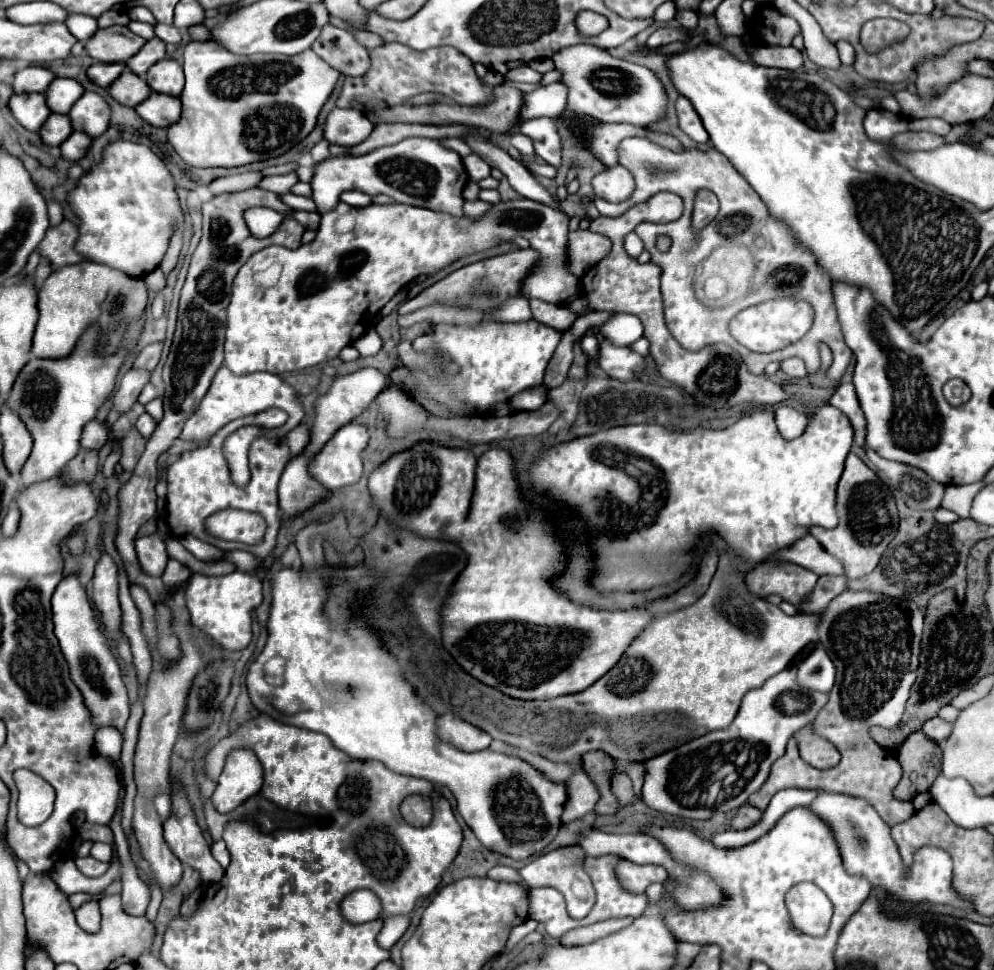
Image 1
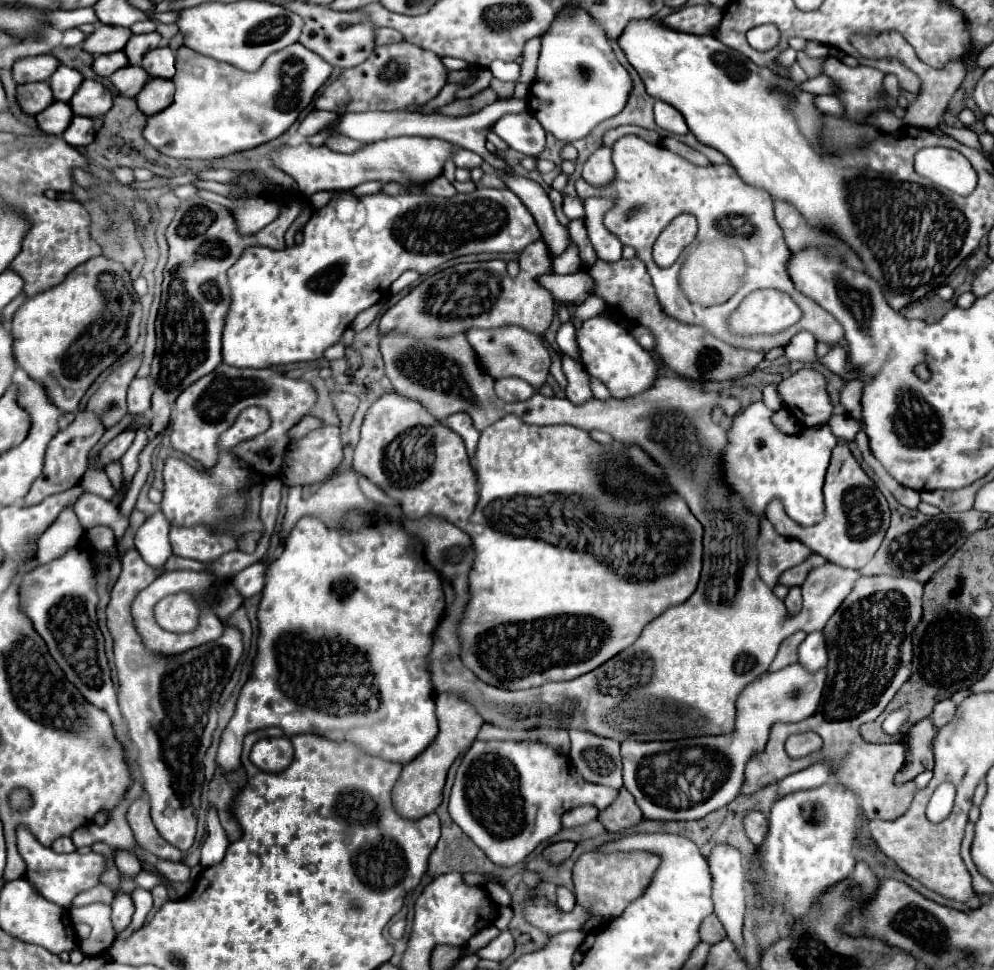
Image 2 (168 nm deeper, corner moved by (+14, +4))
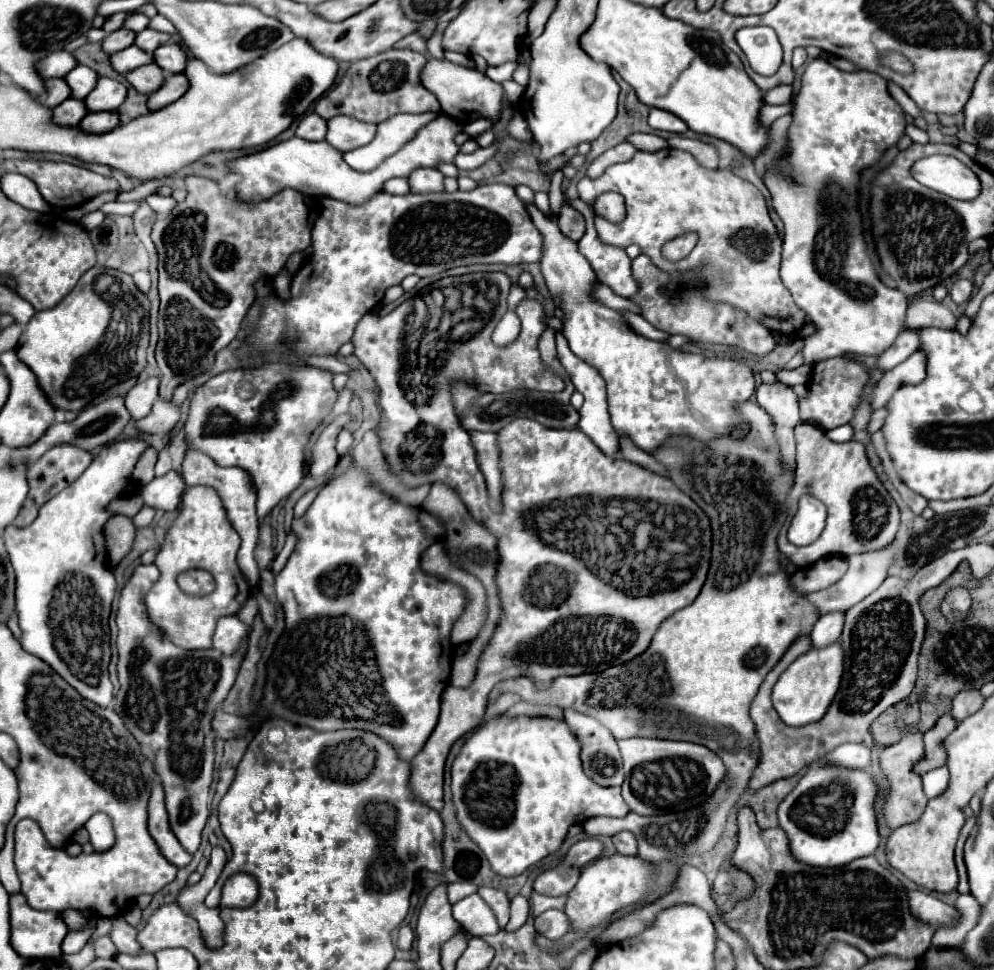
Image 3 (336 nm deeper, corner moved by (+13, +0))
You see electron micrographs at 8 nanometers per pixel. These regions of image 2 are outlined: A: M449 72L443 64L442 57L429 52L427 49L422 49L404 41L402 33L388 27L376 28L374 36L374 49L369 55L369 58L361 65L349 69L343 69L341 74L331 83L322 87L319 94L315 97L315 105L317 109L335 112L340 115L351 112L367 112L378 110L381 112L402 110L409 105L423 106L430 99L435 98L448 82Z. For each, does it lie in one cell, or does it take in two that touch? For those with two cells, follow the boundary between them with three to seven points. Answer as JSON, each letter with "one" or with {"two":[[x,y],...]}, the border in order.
{"A":{"two":[[403,40],[388,43],[374,46]]}}

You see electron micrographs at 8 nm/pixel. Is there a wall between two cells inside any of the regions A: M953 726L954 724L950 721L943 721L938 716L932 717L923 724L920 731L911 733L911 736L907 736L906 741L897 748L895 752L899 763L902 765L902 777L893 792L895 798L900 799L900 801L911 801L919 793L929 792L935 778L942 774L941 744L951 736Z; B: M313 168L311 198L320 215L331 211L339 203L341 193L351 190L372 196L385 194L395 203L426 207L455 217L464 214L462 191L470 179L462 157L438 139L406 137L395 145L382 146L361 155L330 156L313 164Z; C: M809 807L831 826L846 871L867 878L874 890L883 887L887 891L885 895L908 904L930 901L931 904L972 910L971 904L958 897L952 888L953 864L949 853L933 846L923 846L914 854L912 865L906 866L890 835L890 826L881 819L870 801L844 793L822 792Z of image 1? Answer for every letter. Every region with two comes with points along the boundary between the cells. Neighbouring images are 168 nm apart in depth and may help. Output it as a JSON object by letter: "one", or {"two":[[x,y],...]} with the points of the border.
{"A":{"two":[[920,730],[930,736],[940,745]]},"B":"one","C":"one"}

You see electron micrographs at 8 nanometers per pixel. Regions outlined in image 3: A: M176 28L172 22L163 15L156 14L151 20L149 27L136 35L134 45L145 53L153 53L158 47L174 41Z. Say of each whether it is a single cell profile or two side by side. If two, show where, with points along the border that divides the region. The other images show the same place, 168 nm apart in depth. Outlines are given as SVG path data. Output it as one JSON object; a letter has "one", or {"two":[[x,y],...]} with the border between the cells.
{"A":{"two":[[149,26],[162,31],[174,35]]}}

